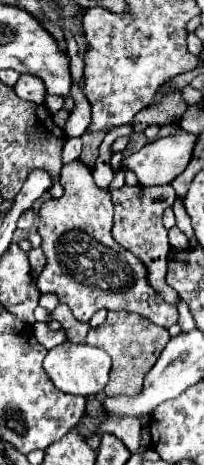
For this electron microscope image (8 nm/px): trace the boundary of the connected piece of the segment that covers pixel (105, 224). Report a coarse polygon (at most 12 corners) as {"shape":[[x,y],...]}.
{"shape":[[81,161],[39,209],[39,291],[75,319],[177,323],[111,234],[109,191]]}

